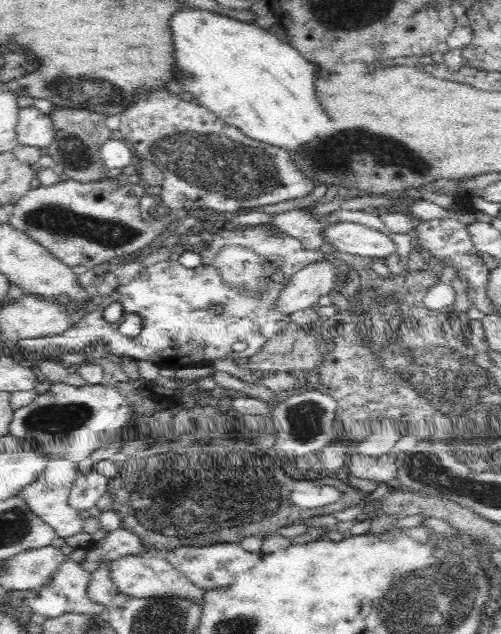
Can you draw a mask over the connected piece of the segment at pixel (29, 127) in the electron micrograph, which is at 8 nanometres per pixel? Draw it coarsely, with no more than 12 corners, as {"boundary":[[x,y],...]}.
{"boundary":[[33,106],[20,108],[20,145],[48,148],[54,123]]}

